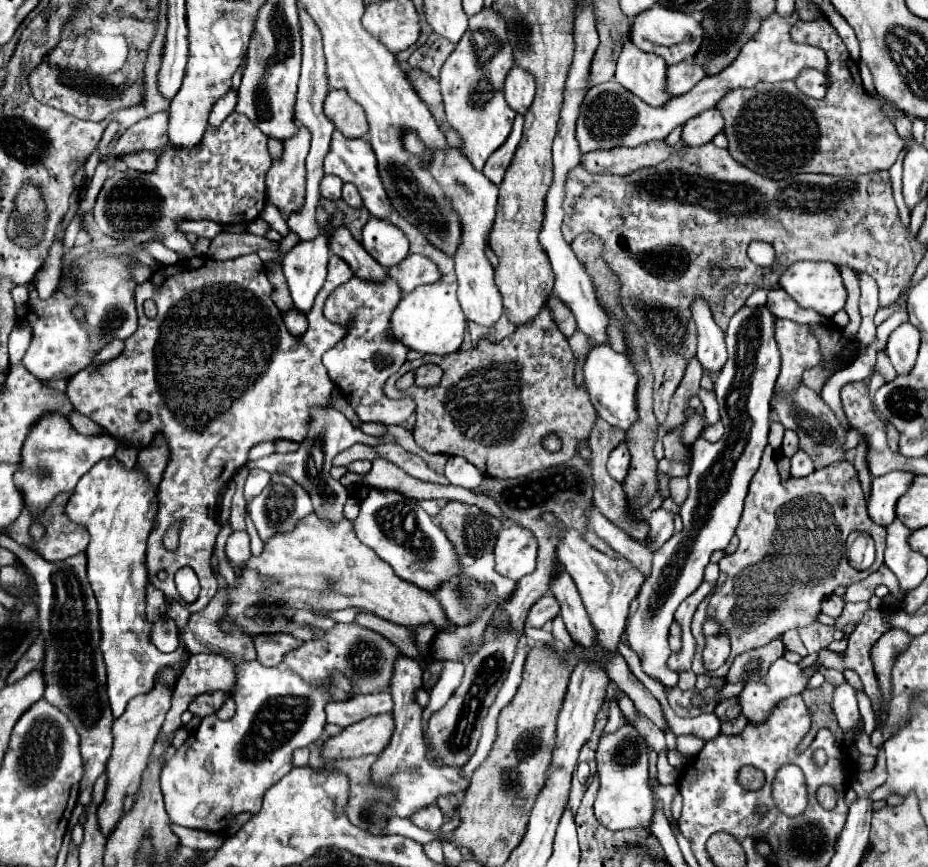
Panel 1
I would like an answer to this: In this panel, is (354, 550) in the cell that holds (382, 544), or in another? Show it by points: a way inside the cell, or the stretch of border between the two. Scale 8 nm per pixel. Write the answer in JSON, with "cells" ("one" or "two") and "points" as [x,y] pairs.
{"cells":"two","points":[[352,522],[356,537],[366,547],[372,549],[377,558],[388,563],[398,577],[404,578],[405,582],[414,583],[415,586],[433,592]]}

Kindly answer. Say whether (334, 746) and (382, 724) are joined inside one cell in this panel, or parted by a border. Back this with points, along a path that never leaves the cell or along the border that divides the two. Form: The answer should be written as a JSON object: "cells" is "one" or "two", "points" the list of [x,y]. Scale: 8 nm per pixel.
{"cells":"one","points":[[342,744]]}

